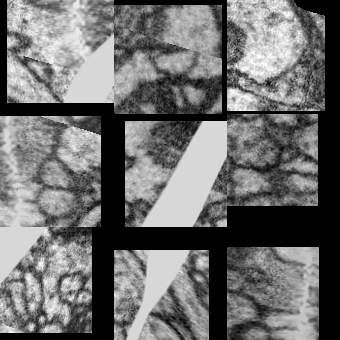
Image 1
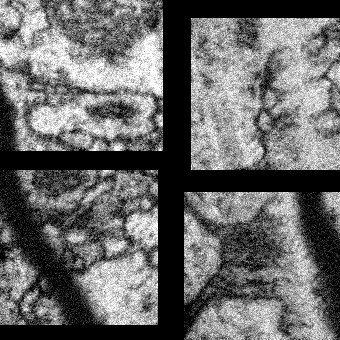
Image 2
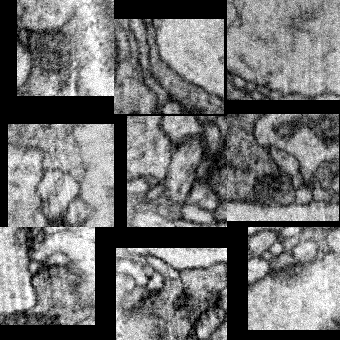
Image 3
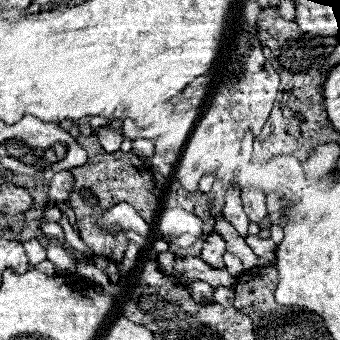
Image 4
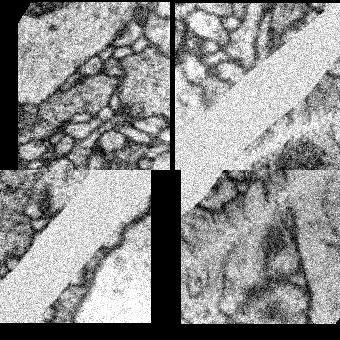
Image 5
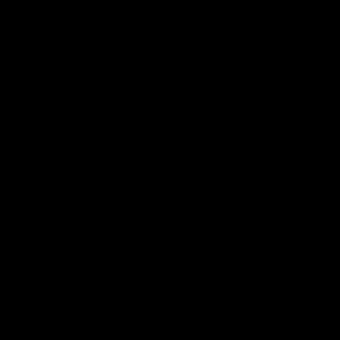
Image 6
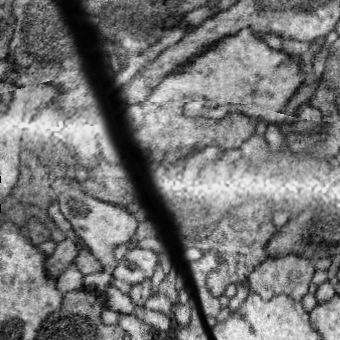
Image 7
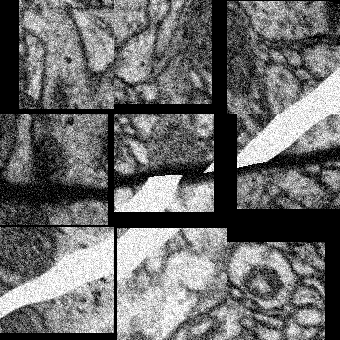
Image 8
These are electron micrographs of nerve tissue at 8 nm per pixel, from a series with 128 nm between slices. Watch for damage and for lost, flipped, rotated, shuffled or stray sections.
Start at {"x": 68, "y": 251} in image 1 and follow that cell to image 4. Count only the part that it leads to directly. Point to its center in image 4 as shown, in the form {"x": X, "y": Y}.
{"x": 231, "y": 88}

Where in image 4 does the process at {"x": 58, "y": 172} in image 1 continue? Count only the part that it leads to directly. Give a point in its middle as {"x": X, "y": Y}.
{"x": 61, "y": 184}

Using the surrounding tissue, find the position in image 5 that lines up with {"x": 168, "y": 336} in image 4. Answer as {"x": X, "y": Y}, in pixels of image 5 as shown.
{"x": 27, "y": 110}

